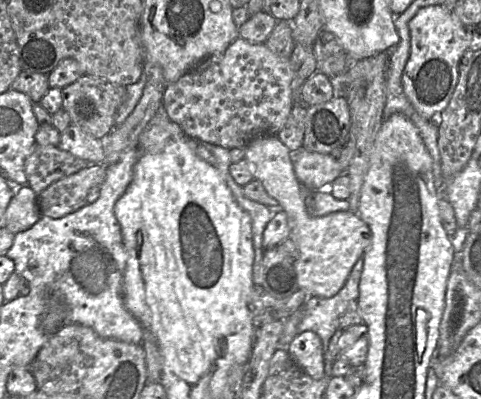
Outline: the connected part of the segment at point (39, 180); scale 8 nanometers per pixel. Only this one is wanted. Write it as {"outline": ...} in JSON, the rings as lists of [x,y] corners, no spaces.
{"outline":[[[35,145],[25,160],[27,185],[36,193],[46,189],[53,182],[74,174],[88,165],[71,153],[53,145]]]}

